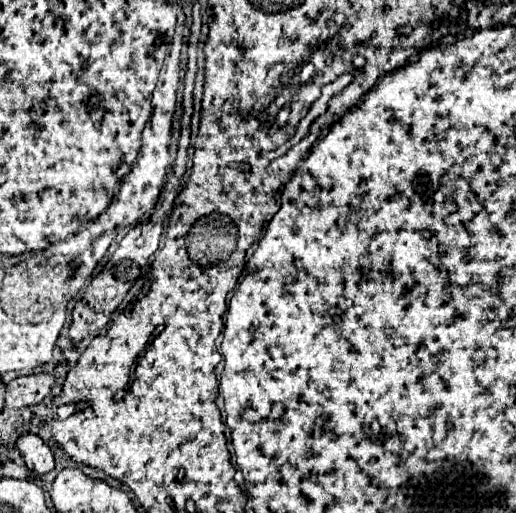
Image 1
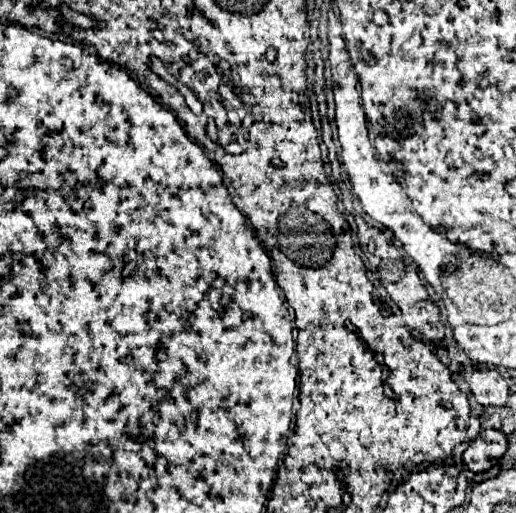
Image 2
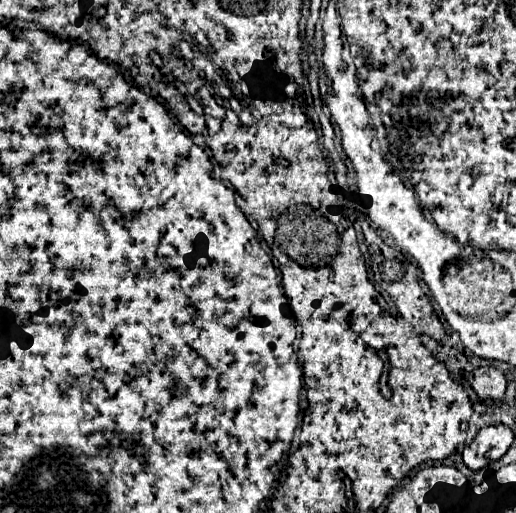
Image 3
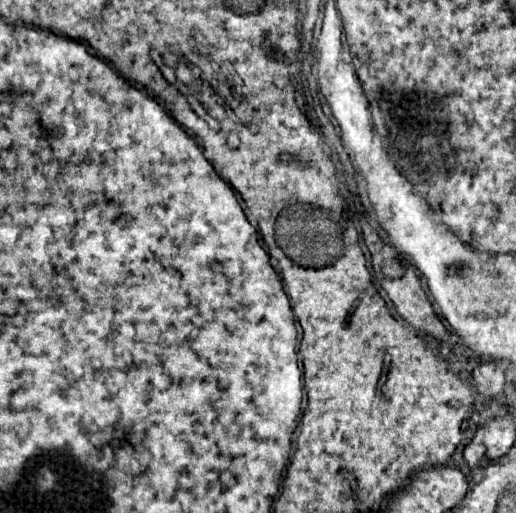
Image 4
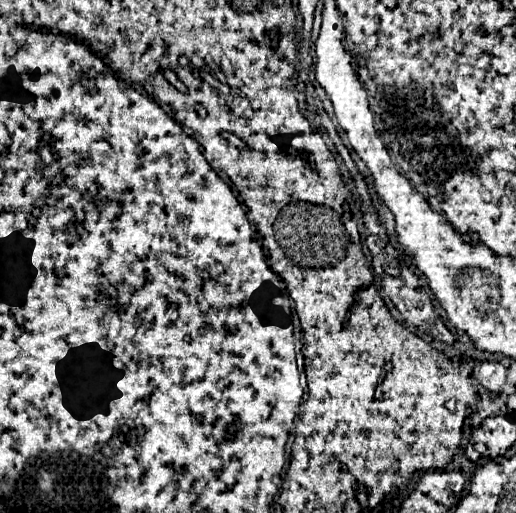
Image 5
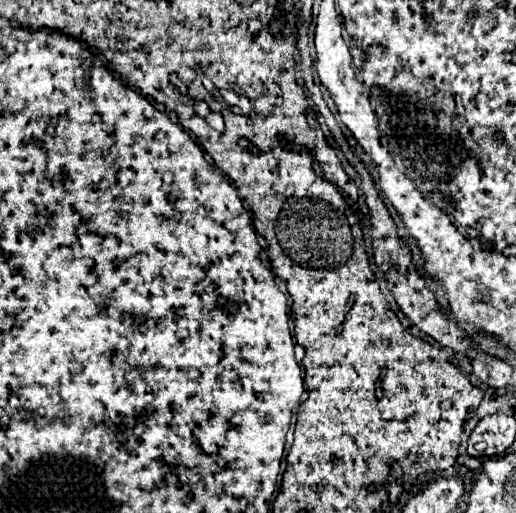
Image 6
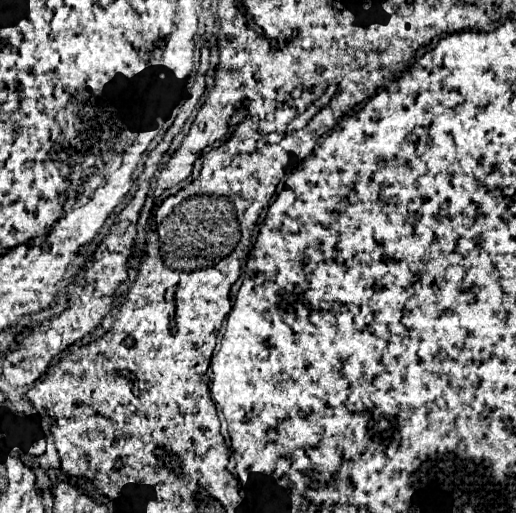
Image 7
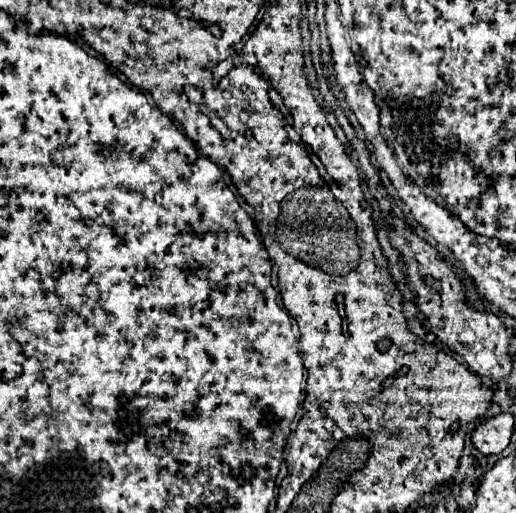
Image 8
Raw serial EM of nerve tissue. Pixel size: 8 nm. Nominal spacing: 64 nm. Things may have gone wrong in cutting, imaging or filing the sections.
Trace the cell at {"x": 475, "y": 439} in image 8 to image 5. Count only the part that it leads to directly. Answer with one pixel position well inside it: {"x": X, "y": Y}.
{"x": 492, "y": 440}

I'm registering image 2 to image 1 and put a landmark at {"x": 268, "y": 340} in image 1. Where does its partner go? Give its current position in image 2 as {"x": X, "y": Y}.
{"x": 247, "y": 340}

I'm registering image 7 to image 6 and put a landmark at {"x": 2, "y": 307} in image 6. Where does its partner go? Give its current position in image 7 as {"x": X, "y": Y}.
{"x": 513, "y": 307}

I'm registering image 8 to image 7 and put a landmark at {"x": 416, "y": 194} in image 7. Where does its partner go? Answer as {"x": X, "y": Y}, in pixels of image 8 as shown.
{"x": 99, "y": 194}

